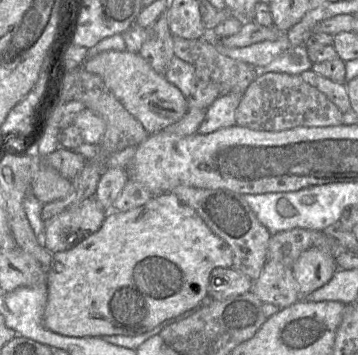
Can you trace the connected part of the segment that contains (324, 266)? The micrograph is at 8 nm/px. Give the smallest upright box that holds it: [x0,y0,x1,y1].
[292,247,337,298]

